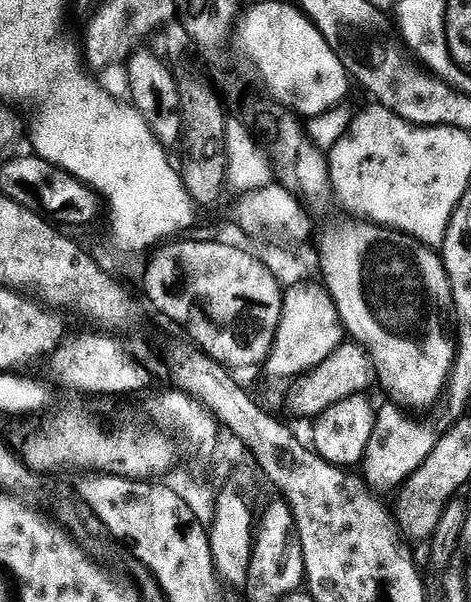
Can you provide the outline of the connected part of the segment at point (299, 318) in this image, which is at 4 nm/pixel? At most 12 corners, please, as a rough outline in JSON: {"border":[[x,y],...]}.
{"border":[[313,280],[285,290],[272,375],[298,377],[345,337],[333,299]]}

